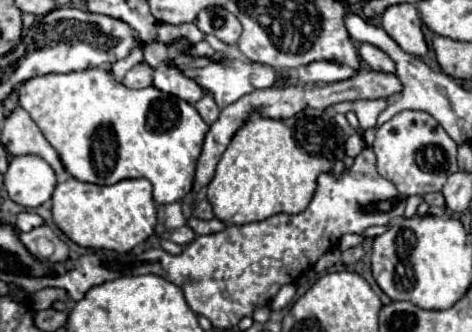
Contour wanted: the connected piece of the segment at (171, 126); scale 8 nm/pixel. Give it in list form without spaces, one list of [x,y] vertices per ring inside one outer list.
[[[98,67],[66,75],[52,73],[28,79],[18,87],[18,101],[40,127],[50,145],[58,151],[66,171],[72,177],[96,185],[114,185],[124,179],[148,179],[154,187],[154,201],[158,205],[182,201],[188,193],[192,193],[196,163],[208,131],[208,125],[198,115],[194,105],[162,93],[156,87],[128,89],[114,81],[110,71]]]

